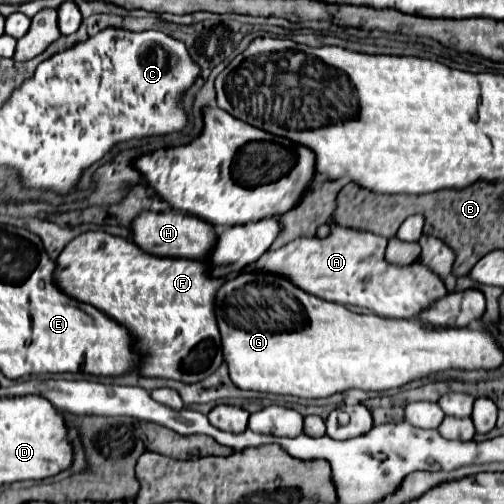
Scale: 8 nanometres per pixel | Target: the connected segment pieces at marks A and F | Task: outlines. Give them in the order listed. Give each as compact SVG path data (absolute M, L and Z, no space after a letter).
M331 221L329 225L329 237L295 239L277 251L265 253L247 269L285 275L303 291L313 293L325 301L363 307L381 317L411 319L417 317L417 313L427 311L431 303L447 295L443 279L421 261L413 261L411 265L387 263L385 237L361 229L343 229L343 225L335 225L335 221Z
M89 231L75 237L59 255L55 279L59 287L77 301L89 303L111 319L123 323L135 337L135 349L143 357L139 375L165 377L183 383L197 383L209 377L223 363L223 347L219 327L215 323L215 293L223 285L223 277L211 277L209 263L181 257L157 257L139 249L133 241L109 235L105 231Z

